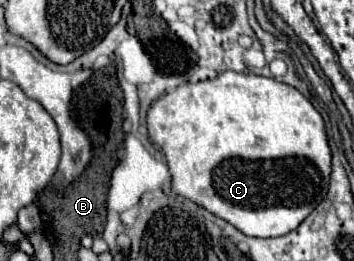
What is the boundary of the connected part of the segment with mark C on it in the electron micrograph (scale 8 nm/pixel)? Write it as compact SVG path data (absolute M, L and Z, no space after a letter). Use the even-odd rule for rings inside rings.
M226 71L208 81L184 83L152 103L146 125L150 141L164 151L172 173L172 191L228 221L248 237L282 237L290 233L328 191L332 155L324 121L300 91L276 79Z

